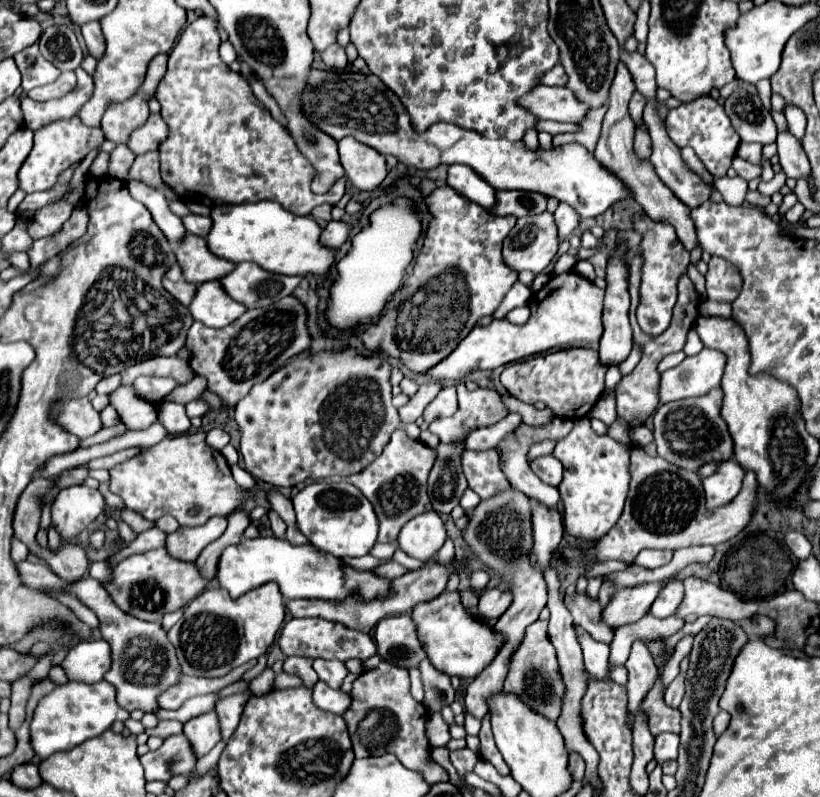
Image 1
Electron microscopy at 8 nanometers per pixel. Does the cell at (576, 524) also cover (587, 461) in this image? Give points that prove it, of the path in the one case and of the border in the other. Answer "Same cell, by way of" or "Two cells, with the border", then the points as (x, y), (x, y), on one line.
Same cell, by way of (581, 511)

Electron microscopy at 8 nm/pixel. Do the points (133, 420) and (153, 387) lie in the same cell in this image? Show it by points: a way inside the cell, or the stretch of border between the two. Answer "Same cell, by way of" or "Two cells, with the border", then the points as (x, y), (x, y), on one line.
Two cells, with the border (132, 386), (135, 389), (135, 392), (141, 398), (143, 398), (143, 400), (147, 400), (147, 402), (151, 402), (151, 404), (158, 405)

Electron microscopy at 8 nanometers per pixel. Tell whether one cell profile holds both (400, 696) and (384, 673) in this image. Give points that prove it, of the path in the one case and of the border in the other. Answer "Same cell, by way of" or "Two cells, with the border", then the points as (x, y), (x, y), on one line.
Same cell, by way of (385, 688)

